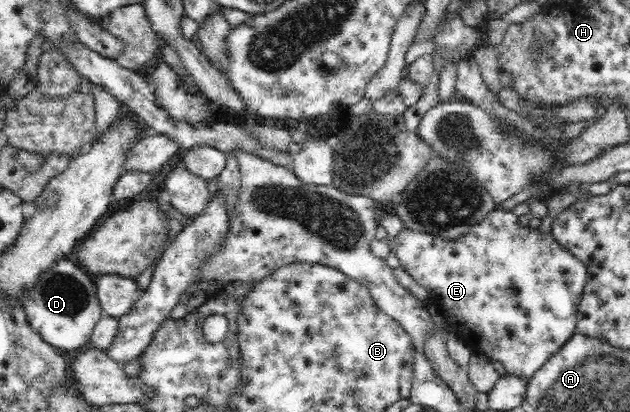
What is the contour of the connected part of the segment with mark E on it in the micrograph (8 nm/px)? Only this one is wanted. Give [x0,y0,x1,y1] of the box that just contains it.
[388,211,587,378]

